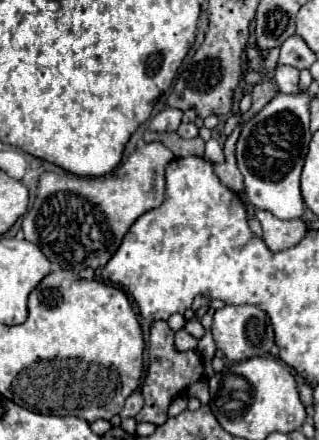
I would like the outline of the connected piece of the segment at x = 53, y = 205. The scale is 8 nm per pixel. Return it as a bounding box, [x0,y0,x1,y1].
[21,141,173,273]

